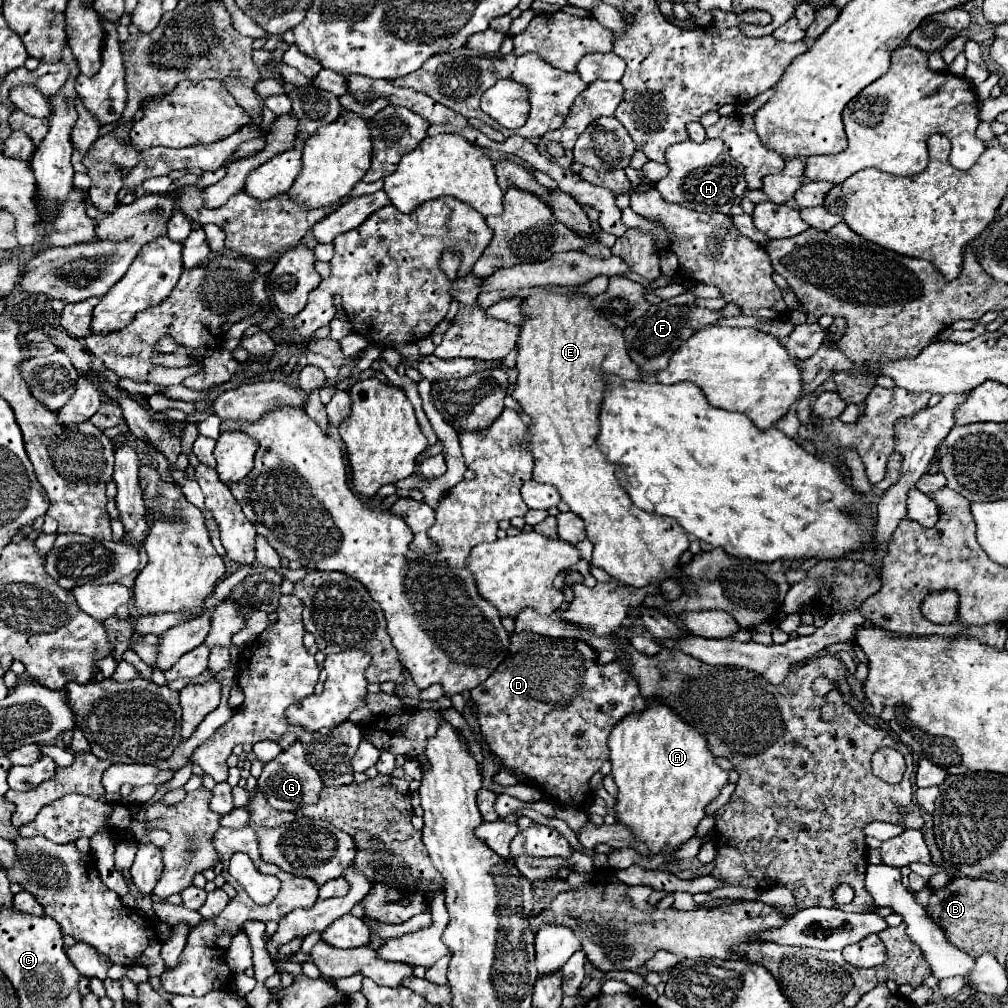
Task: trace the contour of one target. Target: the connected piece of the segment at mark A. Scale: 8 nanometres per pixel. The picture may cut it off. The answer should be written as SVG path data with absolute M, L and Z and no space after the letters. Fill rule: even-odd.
M656 697L648 699L642 713L628 715L612 727L608 747L614 783L620 791L614 807L618 821L630 827L652 853L670 851L688 841L704 817L704 807L728 783L728 771L716 763L704 735Z

